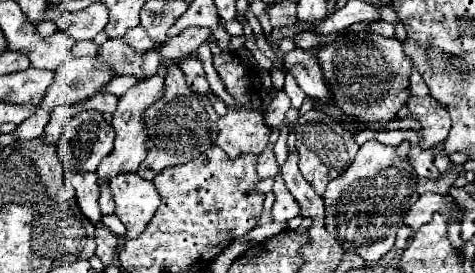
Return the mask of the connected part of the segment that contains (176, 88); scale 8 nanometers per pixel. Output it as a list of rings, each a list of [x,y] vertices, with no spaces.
[[[177,66],[167,68],[165,76],[165,92],[159,100],[155,100],[143,114],[143,122],[147,128],[147,158],[139,164],[137,174],[141,178],[153,180],[155,174],[159,174],[163,168],[185,164],[199,154],[203,154],[207,148],[215,142],[217,132],[217,112],[213,110],[209,98],[205,94],[199,96],[199,100],[189,100],[193,94],[189,86],[185,84],[185,76]]]

